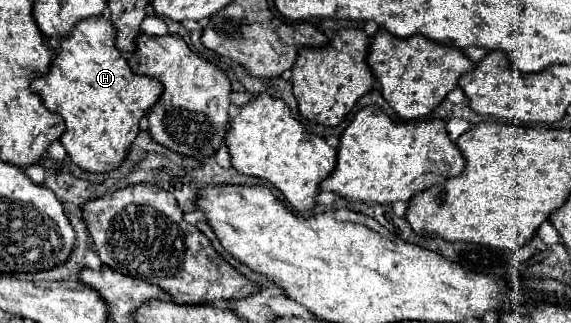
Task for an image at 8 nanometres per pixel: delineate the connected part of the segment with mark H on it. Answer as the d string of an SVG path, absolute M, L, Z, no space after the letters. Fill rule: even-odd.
M91 16L77 22L71 34L59 40L61 48L53 56L47 74L35 76L33 78L35 82L31 82L31 90L43 98L45 106L63 116L65 132L61 136L61 144L67 150L69 158L79 168L89 172L109 172L121 164L129 144L139 132L139 118L145 116L145 110L149 110L157 102L163 90L163 86L157 80L135 74L115 48L113 40L115 40L115 28L103 16Z

